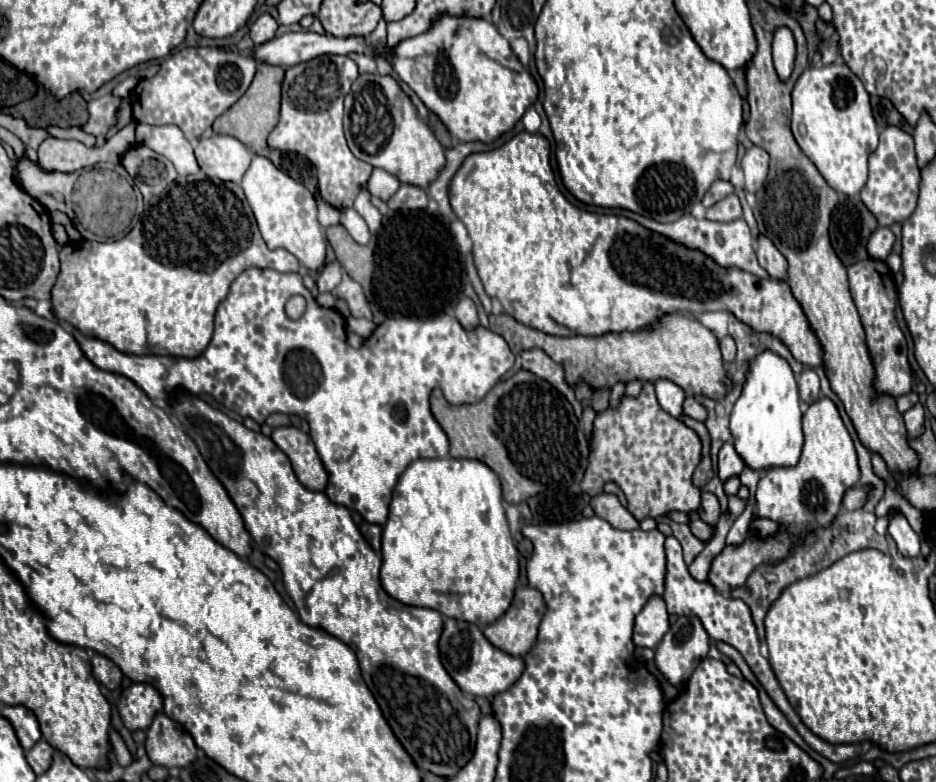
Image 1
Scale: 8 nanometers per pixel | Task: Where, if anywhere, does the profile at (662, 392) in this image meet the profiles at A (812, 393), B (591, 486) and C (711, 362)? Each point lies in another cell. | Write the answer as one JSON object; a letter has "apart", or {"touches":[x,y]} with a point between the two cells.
{"A":"apart","B":{"touches":[660,404]},"C":{"touches":[674,384]}}

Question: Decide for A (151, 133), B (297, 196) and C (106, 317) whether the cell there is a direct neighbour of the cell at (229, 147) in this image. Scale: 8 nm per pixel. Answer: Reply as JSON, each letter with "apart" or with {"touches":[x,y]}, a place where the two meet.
{"A":{"touches":[195,157]},"B":{"touches":[246,169]},"C":{"touches":[218,178]}}

